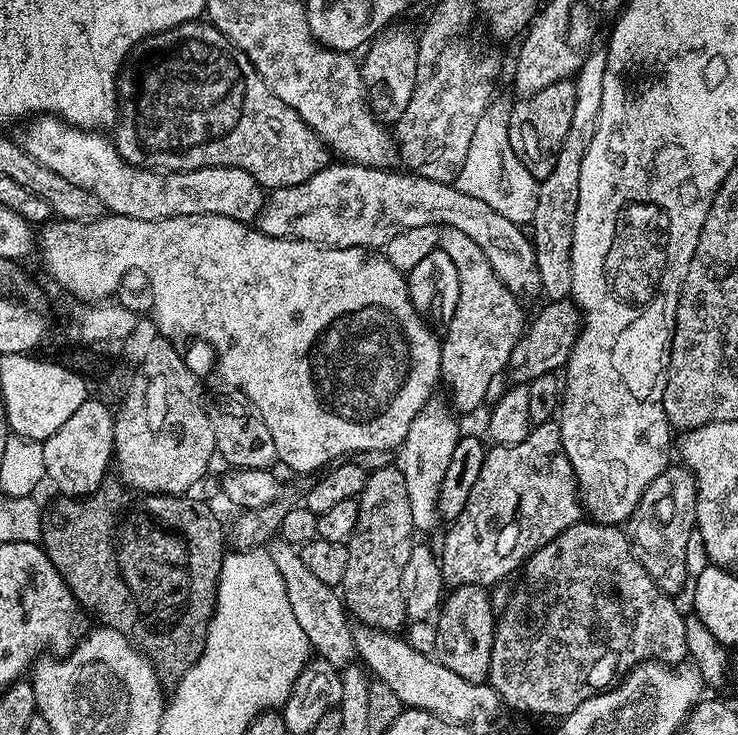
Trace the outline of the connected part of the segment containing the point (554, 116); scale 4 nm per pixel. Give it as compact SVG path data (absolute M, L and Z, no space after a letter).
M571 79L559 80L538 94L521 99L520 105L511 109L508 117L508 133L510 146L514 146L514 154L530 170L533 178L539 182L544 180L556 165L556 153L564 145L566 134L570 130L570 122L574 118L574 102L576 86Z

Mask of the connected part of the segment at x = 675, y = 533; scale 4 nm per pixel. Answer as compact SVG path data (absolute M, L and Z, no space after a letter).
M669 466L664 469L658 478L642 494L642 498L636 507L634 523L630 528L632 552L642 562L642 570L654 578L654 586L662 590L667 596L679 597L679 592L689 587L690 577L686 570L686 542L690 534L696 531L696 480L691 472L683 466Z

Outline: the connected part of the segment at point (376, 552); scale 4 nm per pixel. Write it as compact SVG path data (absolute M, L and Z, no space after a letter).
M398 466L392 468L376 468L368 472L368 481L358 497L358 526L354 526L354 534L350 534L348 539L348 553L350 554L349 560L346 562L346 574L342 577L342 582L339 584L339 591L342 593L343 602L347 611L359 623L368 624L370 627L380 629L382 631L391 632L393 634L399 633L405 627L408 615L406 614L406 598L402 598L402 573L406 566L406 561L410 559L410 550L414 546L414 539L417 535L416 527L414 526L414 518L410 515L410 498L406 494L406 478L402 474L402 470Z

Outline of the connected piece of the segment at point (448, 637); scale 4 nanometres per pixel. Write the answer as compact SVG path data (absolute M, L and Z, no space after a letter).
M463 584L445 595L434 620L437 628L435 655L468 682L485 683L488 678L498 619L497 609L492 609L492 604L494 600L489 589L480 588L477 584Z

